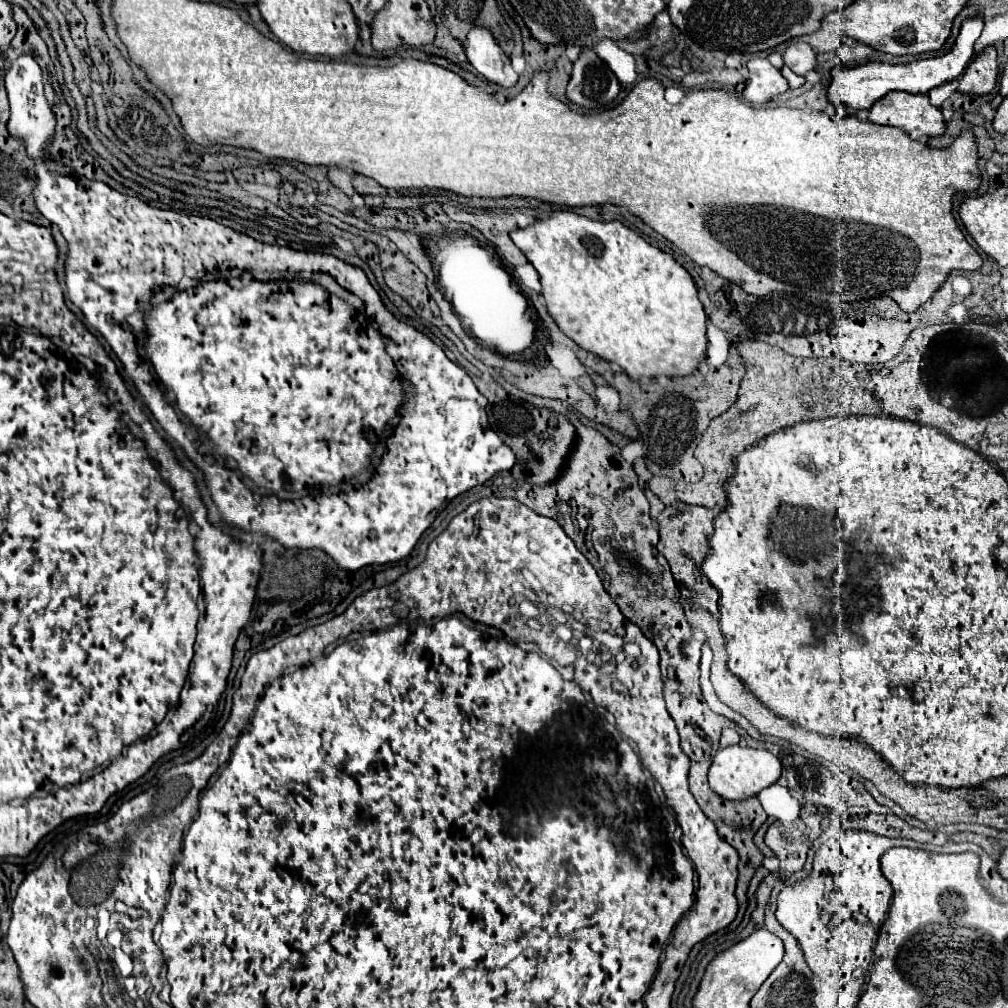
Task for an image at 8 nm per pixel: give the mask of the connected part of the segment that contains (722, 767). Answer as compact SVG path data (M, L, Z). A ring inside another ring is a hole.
M732 745L726 749L718 749L708 771L708 783L720 797L738 801L738 799L748 799L752 795L758 795L764 787L776 783L780 771L782 771L782 763L770 751Z

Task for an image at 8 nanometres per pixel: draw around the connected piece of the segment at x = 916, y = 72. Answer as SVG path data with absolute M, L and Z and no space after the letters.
M966 19L962 29L960 29L960 35L954 43L954 49L950 49L946 55L940 55L940 57L912 61L912 63L906 63L906 65L890 65L890 63L878 63L878 61L868 61L868 63L856 65L856 67L838 65L832 71L832 81L830 81L830 87L828 87L830 101L838 107L860 111L860 109L870 109L876 101L880 101L882 97L886 97L892 91L928 93L932 87L938 87L938 85L962 75L968 59L974 53L972 45L980 37L982 27L984 27L982 19Z

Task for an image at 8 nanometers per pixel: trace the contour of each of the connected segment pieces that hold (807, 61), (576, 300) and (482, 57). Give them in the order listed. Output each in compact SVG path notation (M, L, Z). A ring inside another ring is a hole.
M792 43L784 51L784 63L796 73L796 75L806 75L816 67L816 53L808 43Z
M556 211L552 217L548 219L542 219L542 221L536 221L524 229L514 229L510 233L512 241L516 243L516 247L522 249L522 253L526 255L526 259L534 265L534 269L538 271L540 275L540 283L542 283L542 297L546 301L546 309L550 313L550 317L558 323L558 327L570 337L574 339L582 349L606 359L606 361L612 361L612 363L618 363L628 375L630 379L640 379L642 375L648 375L648 377L660 377L660 375L668 375L668 377L680 377L680 375L690 375L700 359L704 357L704 351L706 351L706 313L704 313L704 307L698 299L698 291L694 287L694 281L692 277L688 275L688 271L676 263L668 253L660 251L658 247L646 243L638 233L634 233L632 229L624 227L620 221L610 221L610 223L602 223L602 221L592 221L588 217L582 217L582 215L576 215L572 211ZM580 259L584 259L586 263L580 265Z
M474 27L464 43L470 65L488 81L502 87L512 87L518 81L516 71L510 65L510 57L502 51L494 35L486 27Z

